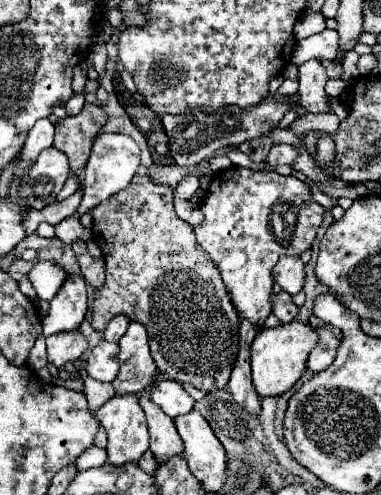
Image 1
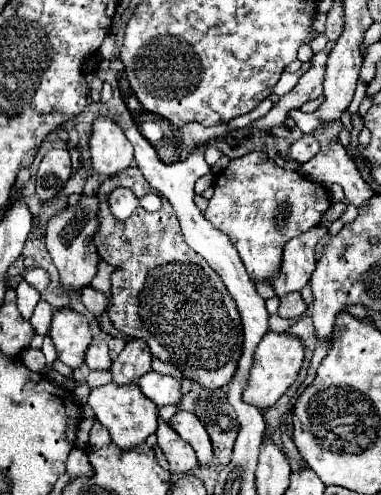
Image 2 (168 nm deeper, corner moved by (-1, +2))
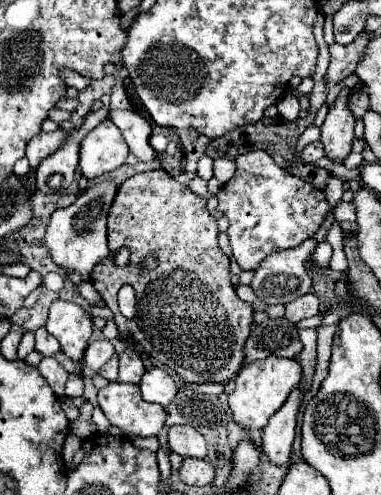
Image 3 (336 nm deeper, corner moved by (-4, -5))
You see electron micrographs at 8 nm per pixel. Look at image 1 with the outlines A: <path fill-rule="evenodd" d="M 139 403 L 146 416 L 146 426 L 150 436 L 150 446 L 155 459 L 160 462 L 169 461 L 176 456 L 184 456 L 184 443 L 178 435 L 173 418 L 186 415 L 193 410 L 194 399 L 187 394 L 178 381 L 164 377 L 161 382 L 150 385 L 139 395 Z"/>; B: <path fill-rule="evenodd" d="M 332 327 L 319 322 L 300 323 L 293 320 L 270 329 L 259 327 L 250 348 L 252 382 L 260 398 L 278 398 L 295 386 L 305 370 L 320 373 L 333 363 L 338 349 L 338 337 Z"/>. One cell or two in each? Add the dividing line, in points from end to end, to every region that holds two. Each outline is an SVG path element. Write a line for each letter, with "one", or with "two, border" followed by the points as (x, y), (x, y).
A: two, border (149, 387), (149, 399), (172, 418)
B: two, border (313, 323), (312, 325), (317, 337), (316, 343), (308, 353), (305, 363), (306, 369)

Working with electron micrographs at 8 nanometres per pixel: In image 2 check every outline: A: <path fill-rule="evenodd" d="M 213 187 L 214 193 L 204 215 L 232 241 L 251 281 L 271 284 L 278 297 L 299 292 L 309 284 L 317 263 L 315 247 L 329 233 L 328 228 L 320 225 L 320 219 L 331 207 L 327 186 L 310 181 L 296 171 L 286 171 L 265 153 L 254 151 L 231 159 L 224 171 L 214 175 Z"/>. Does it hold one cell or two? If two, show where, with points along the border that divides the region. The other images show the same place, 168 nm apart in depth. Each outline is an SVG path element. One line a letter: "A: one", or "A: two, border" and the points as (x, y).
A: two, border (319, 224), (292, 238), (283, 247), (279, 272), (277, 278), (271, 284)

